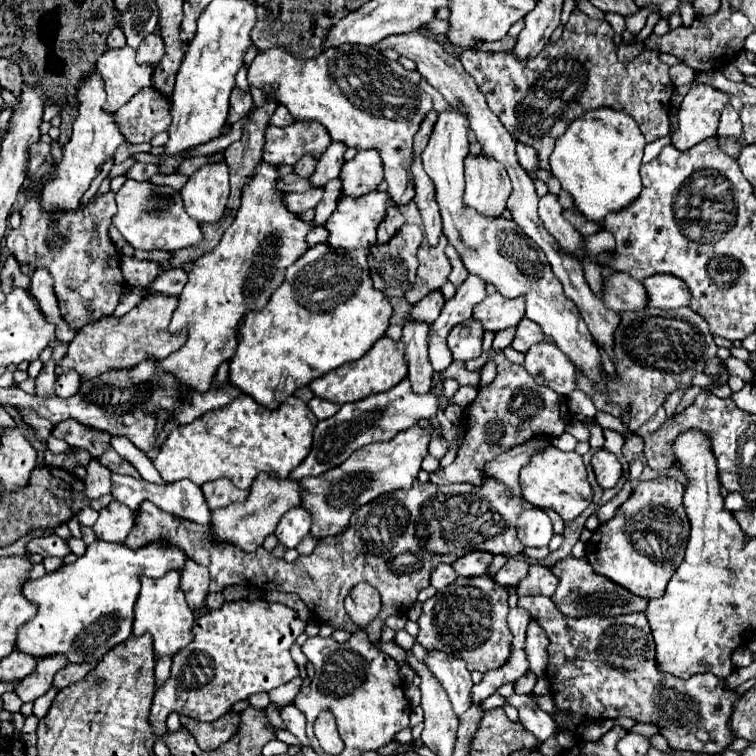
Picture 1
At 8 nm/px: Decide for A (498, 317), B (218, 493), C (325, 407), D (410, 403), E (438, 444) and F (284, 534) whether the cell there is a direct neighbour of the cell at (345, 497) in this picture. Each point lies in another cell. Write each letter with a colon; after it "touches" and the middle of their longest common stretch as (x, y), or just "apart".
A: apart
B: apart
C: apart
D: touches (355, 451)
E: touches (428, 443)
F: touches (307, 514)

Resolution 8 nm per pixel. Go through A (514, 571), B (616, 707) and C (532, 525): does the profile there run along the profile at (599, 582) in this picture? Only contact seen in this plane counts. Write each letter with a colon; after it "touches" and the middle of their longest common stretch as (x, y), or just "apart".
A: apart
B: touches (590, 614)
C: apart

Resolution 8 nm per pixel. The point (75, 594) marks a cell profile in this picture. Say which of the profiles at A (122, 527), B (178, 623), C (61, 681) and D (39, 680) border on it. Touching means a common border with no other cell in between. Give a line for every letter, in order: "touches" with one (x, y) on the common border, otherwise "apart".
A: touches (109, 542)
B: touches (140, 588)
C: touches (81, 663)
D: touches (55, 655)

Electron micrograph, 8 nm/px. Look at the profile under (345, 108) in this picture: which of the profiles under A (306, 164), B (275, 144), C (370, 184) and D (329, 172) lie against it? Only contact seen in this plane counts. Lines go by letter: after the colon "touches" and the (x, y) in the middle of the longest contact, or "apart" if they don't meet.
A: apart
B: touches (320, 123)
C: touches (379, 158)
D: touches (341, 144)

